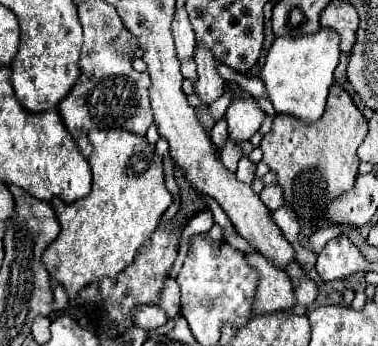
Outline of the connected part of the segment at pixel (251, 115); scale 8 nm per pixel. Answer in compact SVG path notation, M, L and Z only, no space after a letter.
M254 98L242 100L242 102L232 102L226 116L228 116L228 138L226 138L224 146L228 142L236 144L236 142L250 140L258 132L262 120L266 118L266 114L262 112L262 108L256 104Z

